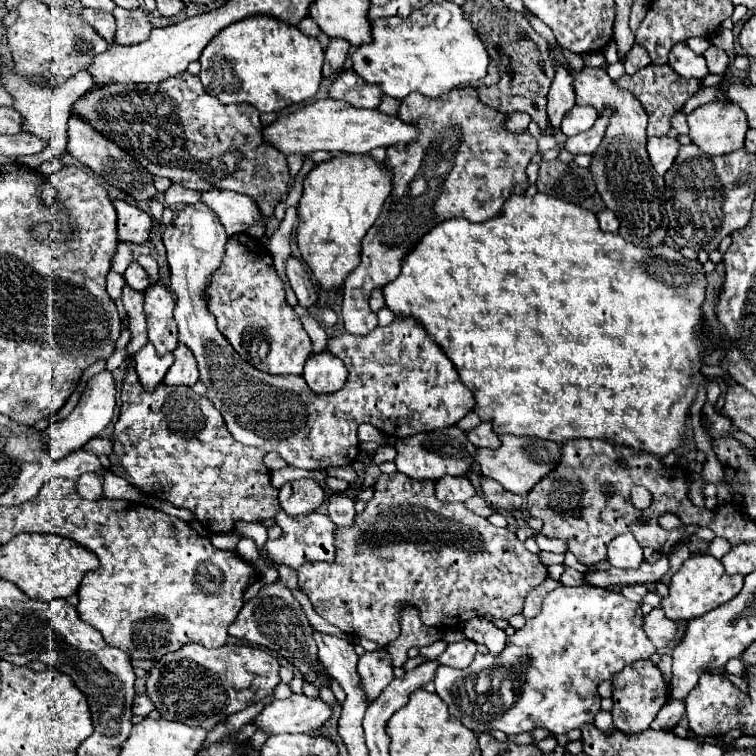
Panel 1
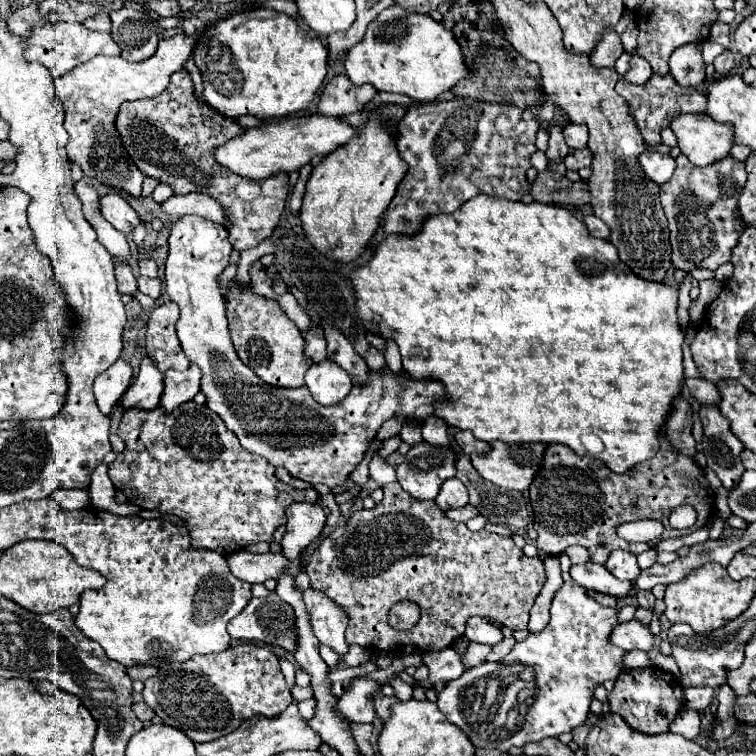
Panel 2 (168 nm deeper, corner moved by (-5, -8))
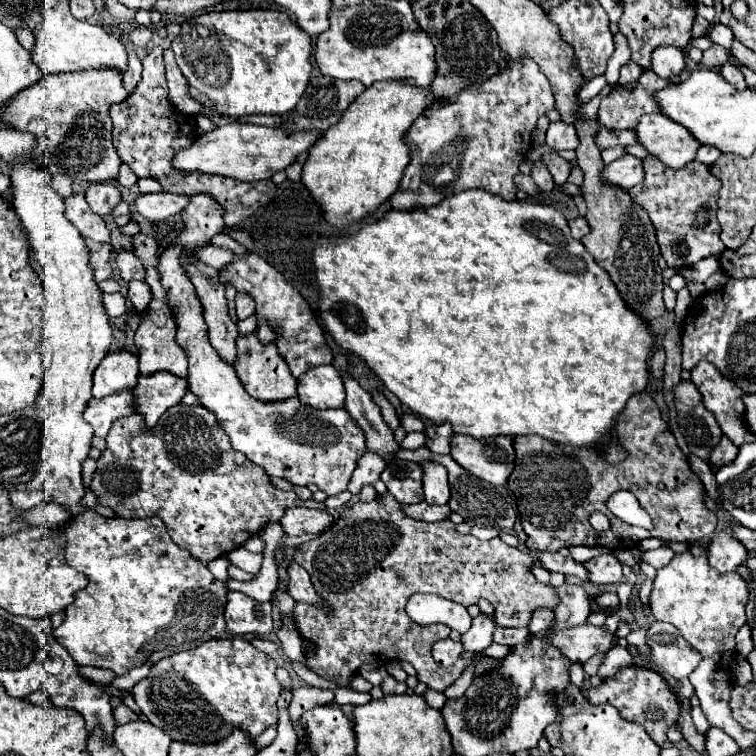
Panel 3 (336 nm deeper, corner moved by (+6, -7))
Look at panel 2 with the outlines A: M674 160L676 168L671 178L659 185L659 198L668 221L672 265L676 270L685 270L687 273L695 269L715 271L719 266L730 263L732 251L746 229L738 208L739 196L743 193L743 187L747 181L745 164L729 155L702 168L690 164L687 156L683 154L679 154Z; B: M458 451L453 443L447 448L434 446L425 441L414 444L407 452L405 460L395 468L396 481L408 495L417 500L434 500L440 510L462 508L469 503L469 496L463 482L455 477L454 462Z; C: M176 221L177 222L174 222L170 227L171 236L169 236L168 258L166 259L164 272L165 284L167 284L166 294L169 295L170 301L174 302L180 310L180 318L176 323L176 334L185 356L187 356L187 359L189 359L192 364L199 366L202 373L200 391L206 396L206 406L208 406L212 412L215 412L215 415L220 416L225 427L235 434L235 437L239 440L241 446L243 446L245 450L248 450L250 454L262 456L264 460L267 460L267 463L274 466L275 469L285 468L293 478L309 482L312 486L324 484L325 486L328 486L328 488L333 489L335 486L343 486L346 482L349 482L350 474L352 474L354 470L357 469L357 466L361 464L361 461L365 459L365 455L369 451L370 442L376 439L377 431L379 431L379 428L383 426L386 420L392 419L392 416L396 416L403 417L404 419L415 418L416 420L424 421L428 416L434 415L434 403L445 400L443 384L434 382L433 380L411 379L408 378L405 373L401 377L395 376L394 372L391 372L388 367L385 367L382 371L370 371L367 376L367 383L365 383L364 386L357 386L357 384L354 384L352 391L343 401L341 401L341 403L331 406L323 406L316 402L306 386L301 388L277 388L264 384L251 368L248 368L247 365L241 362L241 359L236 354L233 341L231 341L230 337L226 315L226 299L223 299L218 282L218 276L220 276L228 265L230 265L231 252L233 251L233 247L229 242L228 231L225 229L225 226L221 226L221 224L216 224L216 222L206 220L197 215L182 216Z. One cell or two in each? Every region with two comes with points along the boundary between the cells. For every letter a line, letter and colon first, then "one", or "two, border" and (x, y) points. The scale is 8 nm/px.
A: one
B: two, border (454, 477), (448, 478), (441, 485), (434, 497), (435, 500)
C: one

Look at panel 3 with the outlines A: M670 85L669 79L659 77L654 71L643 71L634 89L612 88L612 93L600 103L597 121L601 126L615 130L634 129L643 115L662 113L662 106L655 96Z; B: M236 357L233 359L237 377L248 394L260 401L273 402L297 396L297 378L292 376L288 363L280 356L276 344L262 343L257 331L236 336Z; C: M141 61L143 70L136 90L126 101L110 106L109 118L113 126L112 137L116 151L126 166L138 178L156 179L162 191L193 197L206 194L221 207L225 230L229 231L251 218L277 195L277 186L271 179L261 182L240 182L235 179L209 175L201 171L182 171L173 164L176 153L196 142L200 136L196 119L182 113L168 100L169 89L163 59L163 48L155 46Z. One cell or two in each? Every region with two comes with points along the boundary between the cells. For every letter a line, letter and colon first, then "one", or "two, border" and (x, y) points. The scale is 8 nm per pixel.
A: one
B: one
C: one

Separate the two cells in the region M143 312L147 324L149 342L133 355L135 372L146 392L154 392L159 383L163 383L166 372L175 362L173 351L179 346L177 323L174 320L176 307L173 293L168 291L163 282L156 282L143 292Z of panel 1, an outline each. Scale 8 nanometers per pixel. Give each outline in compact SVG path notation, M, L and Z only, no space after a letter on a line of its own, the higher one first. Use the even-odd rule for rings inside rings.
M159 281L149 286L143 296L149 341L158 355L163 356L179 346L177 323L173 315L176 307L174 295Z
M150 341L143 345L141 350L135 352L133 358L138 379L144 390L150 393L154 392L159 383L163 383L166 372L175 362L173 351L165 352L160 356Z

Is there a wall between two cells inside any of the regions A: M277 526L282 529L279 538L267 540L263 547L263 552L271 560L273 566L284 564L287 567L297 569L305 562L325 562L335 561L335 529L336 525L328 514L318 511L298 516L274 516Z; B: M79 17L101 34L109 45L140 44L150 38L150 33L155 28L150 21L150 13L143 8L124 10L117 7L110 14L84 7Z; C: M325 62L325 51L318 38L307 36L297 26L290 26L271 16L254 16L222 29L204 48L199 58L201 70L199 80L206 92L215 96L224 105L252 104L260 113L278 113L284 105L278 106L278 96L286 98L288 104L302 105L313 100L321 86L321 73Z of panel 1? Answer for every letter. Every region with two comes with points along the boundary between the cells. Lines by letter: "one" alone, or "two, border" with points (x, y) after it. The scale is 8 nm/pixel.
A: one
B: two, border (113, 14), (115, 19), (115, 43)
C: one

